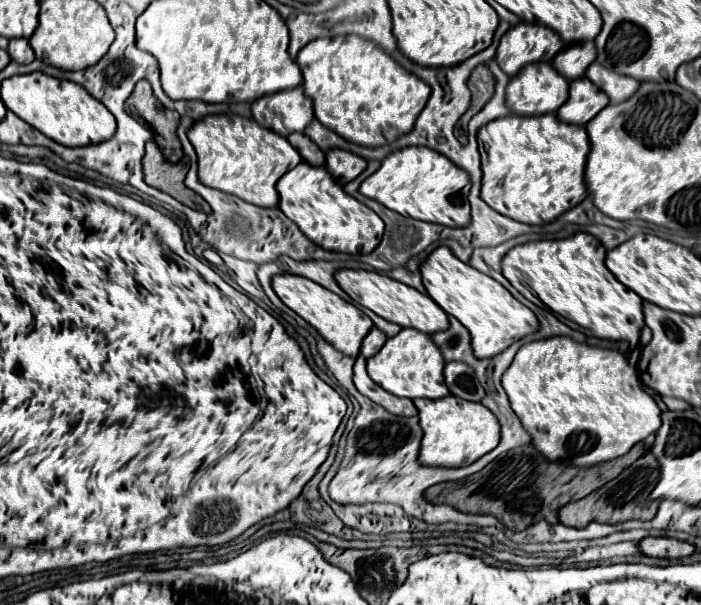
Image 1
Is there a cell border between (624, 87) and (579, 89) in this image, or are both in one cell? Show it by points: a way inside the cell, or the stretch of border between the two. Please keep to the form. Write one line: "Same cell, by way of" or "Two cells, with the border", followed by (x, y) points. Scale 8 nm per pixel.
Two cells, with the border (584, 76), (588, 78), (588, 80), (591, 80), (598, 88), (601, 88), (608, 95), (609, 103)

